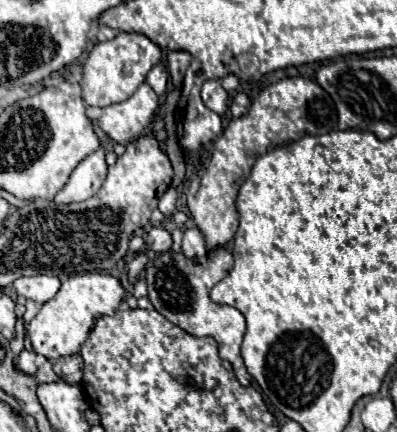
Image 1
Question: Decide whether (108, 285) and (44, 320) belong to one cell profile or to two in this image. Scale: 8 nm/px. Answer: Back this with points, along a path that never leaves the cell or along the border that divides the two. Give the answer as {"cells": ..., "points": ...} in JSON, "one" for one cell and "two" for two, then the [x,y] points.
{"cells":"one","points":[[103,306],[79,301]]}

